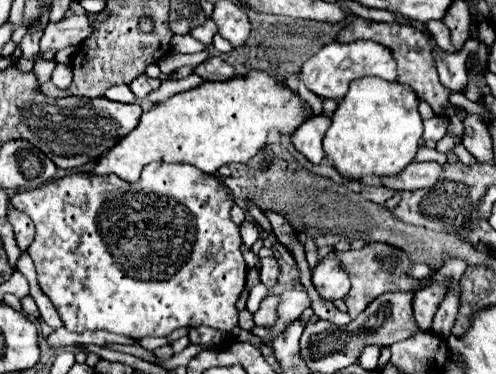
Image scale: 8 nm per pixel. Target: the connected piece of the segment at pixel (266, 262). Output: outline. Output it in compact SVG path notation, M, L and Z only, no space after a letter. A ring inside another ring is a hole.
M263 258L261 260L261 282L271 288L277 284L277 278L279 278L279 262L275 258Z

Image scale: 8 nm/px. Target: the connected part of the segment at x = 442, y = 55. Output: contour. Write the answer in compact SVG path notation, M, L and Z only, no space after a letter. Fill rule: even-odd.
M469 37L463 50L459 50L459 52L447 52L439 46L433 48L439 78L451 92L465 92L465 88L467 88L467 56L471 52L475 52L480 45L479 41Z

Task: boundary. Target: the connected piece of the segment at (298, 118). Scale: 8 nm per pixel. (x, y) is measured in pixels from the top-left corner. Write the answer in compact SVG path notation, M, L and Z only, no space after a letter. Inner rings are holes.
M251 70L247 76L227 80L227 82L203 82L197 88L191 88L187 92L179 92L171 96L165 102L155 104L151 110L141 114L141 120L135 130L131 130L123 140L115 144L115 148L107 150L99 158L95 158L95 166L89 170L93 176L105 176L105 174L117 174L121 180L135 182L139 180L141 168L149 162L167 162L167 164L193 164L205 174L215 174L223 164L231 162L247 162L253 158L267 140L267 134L271 128L277 128L281 134L293 134L295 128L307 120L309 106L287 86L281 86L279 80L269 76L267 72Z

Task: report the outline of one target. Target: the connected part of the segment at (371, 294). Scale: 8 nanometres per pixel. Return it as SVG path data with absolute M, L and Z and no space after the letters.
M367 244L361 250L341 250L335 252L335 258L343 266L343 270L349 274L351 290L345 296L349 316L355 320L377 296L385 292L411 292L417 288L419 280L407 276L407 270L411 268L411 262L403 252L397 252L397 248L391 248L389 244Z

